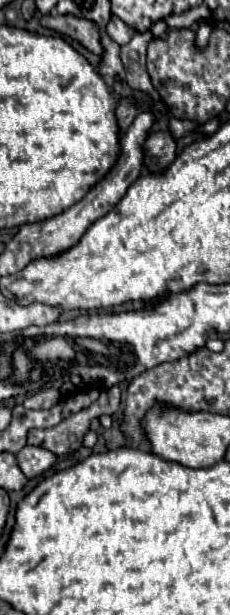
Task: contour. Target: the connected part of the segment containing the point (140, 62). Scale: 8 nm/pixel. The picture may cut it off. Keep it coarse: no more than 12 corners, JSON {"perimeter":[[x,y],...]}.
{"perimeter":[[136,32],[120,58],[126,84],[160,100],[146,72],[150,32]]}

